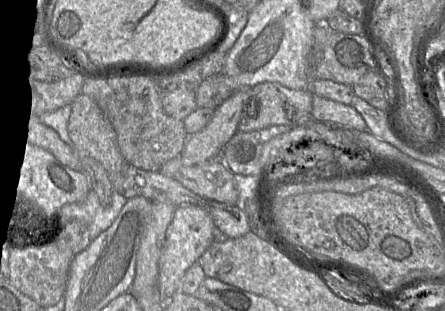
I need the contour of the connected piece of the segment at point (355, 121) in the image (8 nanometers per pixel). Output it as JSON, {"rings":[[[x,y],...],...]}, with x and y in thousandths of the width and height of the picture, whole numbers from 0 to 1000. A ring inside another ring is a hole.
{"rings":[[[703,305],[699,379],[760,415],[829,421],[816,376],[796,344],[715,305]]]}

